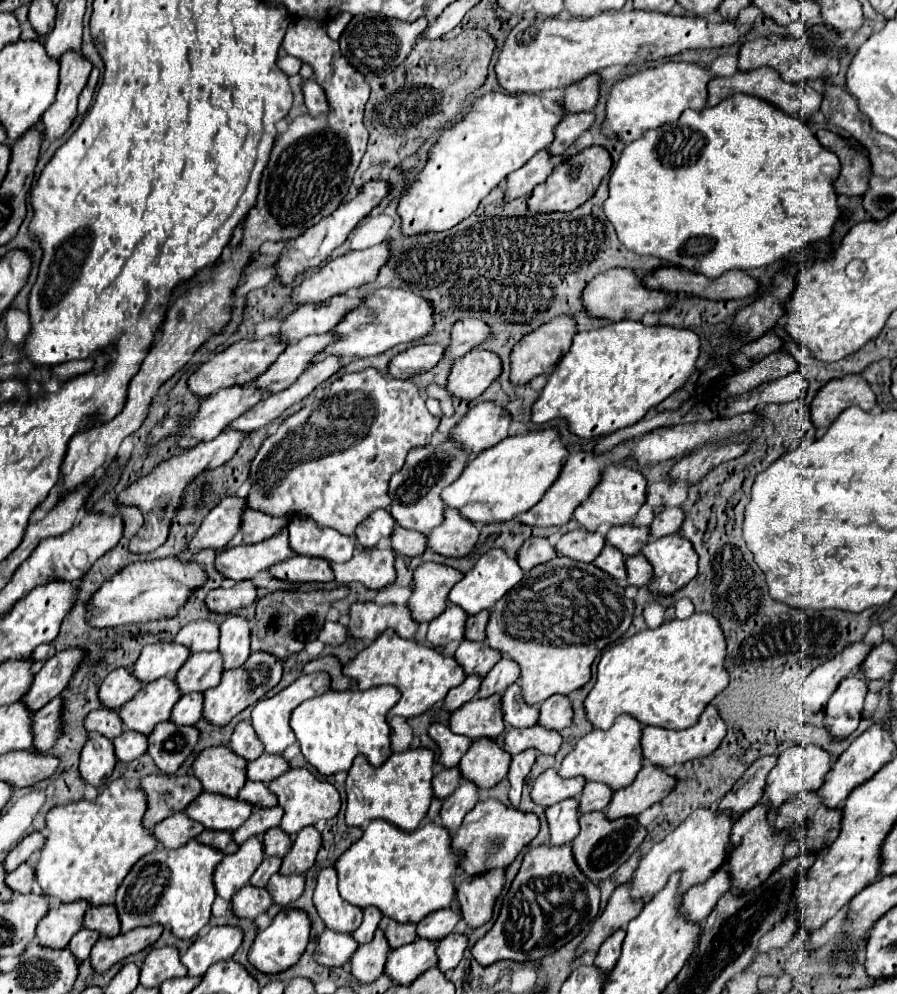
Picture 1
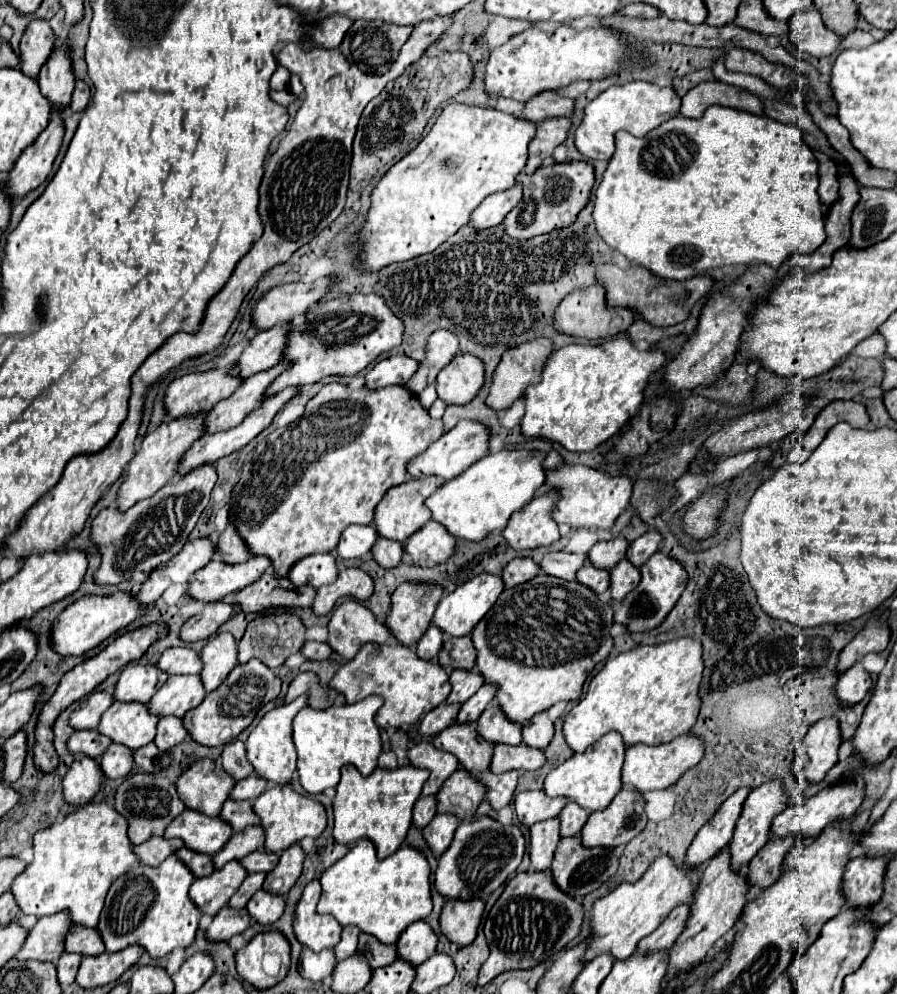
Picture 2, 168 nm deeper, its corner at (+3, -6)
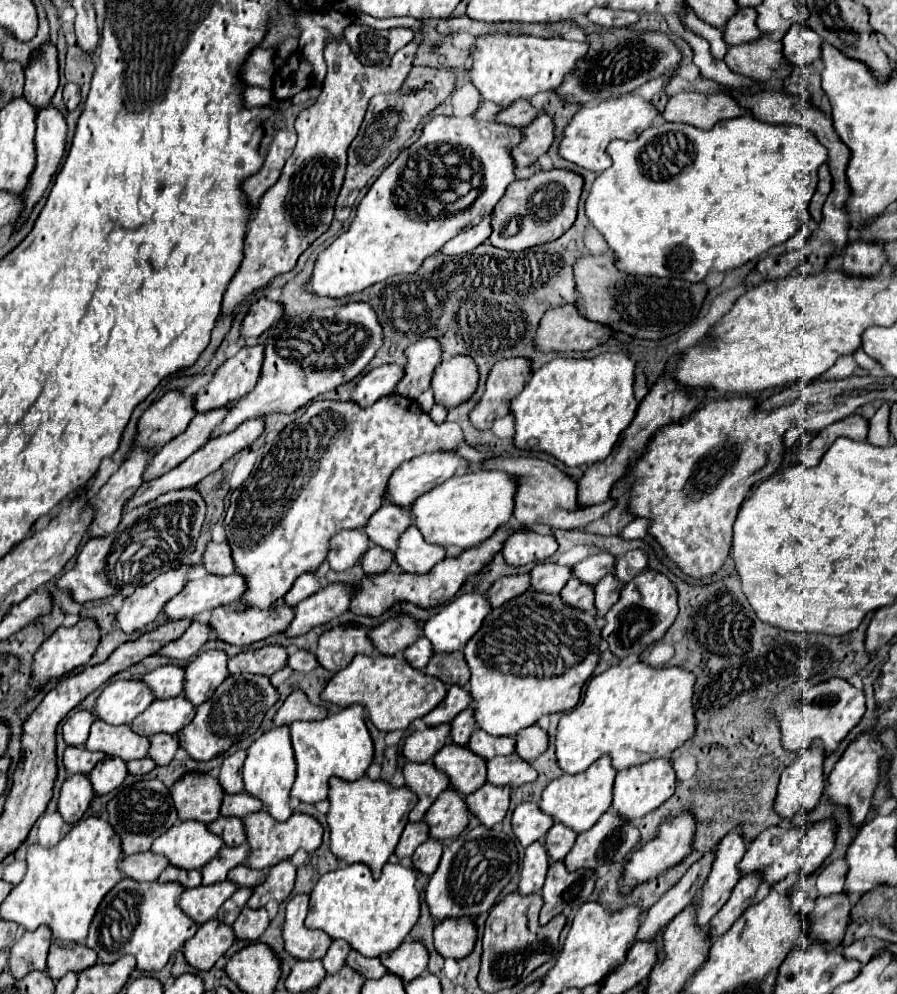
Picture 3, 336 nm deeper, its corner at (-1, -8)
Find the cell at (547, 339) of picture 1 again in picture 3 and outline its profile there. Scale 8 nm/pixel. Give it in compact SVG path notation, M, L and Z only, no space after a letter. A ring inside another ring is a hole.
M499 360L487 378L487 388L481 402L469 414L471 422L479 430L491 428L495 418L509 414L509 400L521 392L527 378L531 376L529 360Z

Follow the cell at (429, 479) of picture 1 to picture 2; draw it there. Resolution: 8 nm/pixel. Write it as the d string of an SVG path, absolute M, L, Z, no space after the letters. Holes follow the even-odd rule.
M425 478L425 480L407 480L401 486L395 486L393 490L389 490L383 500L379 502L379 506L375 508L375 518L373 518L373 526L377 530L379 536L389 538L389 540L397 540L397 542L405 542L405 538L409 538L409 534L413 534L413 530L419 530L427 520L429 520L429 510L425 510L425 498L437 490L441 482L437 478Z

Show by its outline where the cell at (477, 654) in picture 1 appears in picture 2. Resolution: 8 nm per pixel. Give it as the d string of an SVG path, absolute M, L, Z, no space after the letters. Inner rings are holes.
M453 670L453 674L449 676L449 682L453 686L447 702L453 704L463 704L465 700L469 700L481 686L483 686L483 678L481 674L475 672L467 672L467 670Z

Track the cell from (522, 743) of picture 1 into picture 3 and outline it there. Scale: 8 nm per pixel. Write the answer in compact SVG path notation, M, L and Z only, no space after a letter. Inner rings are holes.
M517 754L495 756L487 762L487 780L495 786L521 786L537 780L537 772L533 772L531 762Z

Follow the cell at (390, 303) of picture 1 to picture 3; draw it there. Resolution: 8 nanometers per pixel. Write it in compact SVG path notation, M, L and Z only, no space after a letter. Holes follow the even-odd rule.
M349 302L337 308L303 312L281 320L265 344L265 362L257 388L237 400L213 436L233 432L241 422L271 412L295 412L319 394L335 390L365 370L383 344L383 328L371 304Z

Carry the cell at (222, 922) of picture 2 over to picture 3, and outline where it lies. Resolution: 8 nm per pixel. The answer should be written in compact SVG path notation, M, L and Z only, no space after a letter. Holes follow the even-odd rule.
M215 918L199 926L197 934L185 942L183 952L191 966L209 970L219 960L219 956L223 956L231 948L233 942L233 928Z

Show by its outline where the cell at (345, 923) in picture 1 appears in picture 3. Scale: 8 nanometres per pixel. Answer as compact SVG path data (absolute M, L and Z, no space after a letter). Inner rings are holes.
M297 894L287 904L287 916L283 924L285 950L299 960L313 960L325 956L331 936L325 936L321 930L305 928L305 916L309 910L309 894Z

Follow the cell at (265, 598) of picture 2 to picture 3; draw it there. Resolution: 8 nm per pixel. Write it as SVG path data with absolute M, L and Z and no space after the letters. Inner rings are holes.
M277 602L275 606L271 606L269 610L259 610L259 608L237 608L237 606L217 606L213 612L211 612L211 628L215 630L215 638L221 638L225 642L231 642L231 644L237 644L237 646L243 646L243 644L253 644L257 640L263 640L267 638L269 634L275 634L275 632L283 632L287 630L287 626L291 624L293 620L293 606L285 604L285 602Z

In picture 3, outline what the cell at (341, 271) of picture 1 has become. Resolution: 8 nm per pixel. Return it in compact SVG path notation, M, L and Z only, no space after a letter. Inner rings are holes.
M259 298L247 312L243 326L241 326L241 334L247 338L259 338L273 324L277 324L283 318L283 314L285 314L285 308L281 302Z

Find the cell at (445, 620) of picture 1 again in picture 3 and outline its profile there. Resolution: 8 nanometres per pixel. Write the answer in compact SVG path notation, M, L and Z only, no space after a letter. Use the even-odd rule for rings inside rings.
M421 636L413 646L409 646L403 656L407 658L407 662L413 666L413 668L419 668L423 670L425 664L429 664L431 656L433 656L433 646L429 644L429 640L425 640L425 636Z

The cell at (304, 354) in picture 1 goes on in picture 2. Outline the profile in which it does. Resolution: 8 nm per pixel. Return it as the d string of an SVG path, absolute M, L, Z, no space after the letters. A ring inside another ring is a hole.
M277 364L271 370L259 372L251 378L247 378L245 382L241 382L241 386L229 398L217 402L207 412L205 430L209 434L215 434L215 432L237 426L245 418L245 414L253 412L259 406L259 402L263 402L265 386L269 386L269 382L273 382L273 378L277 378L277 374L281 374L281 370L285 370L285 364Z

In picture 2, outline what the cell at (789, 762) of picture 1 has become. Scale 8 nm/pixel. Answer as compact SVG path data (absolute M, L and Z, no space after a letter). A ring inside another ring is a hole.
M767 782L765 786L759 786L757 790L753 790L747 796L747 800L743 804L743 812L741 812L741 816L737 820L737 826L735 826L735 832L733 832L733 838L727 844L733 872L741 872L745 866L749 866L751 858L767 844L771 820L785 808L787 808L787 794L785 794L781 782Z

